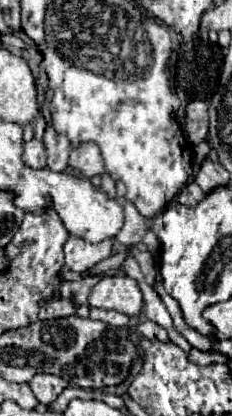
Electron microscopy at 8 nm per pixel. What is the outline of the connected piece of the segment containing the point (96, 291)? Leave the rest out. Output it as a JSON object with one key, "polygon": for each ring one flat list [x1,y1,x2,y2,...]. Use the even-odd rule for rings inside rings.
{"polygon":[[104,277,88,295,88,305,100,309,114,309,128,317,134,317,142,309,142,291,136,279,124,277]]}

